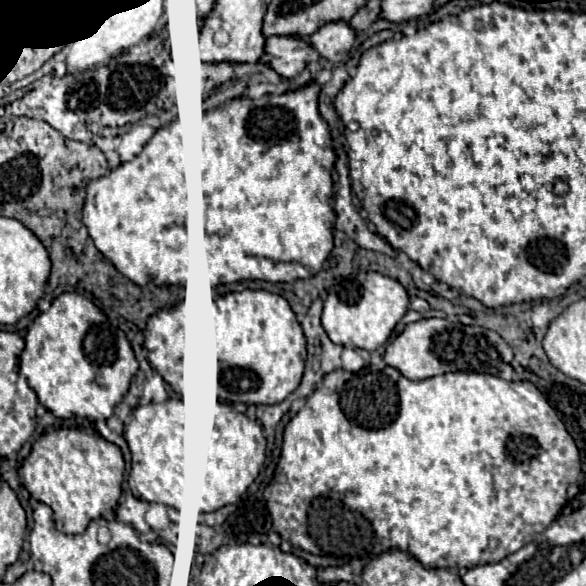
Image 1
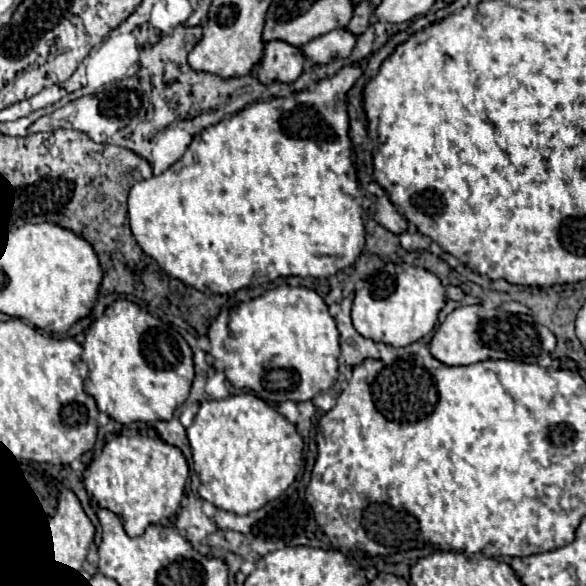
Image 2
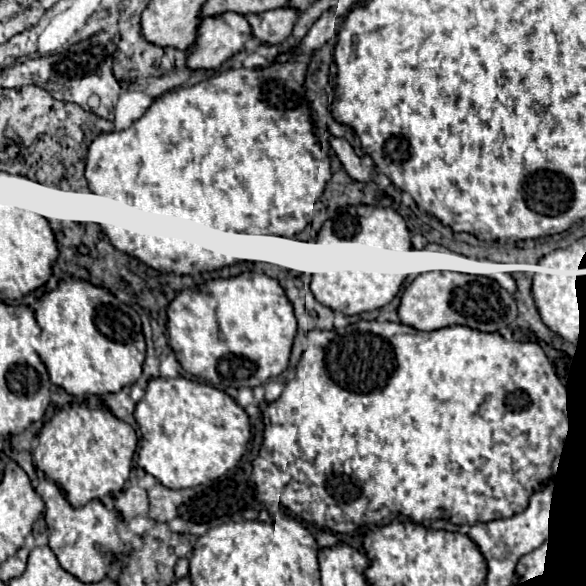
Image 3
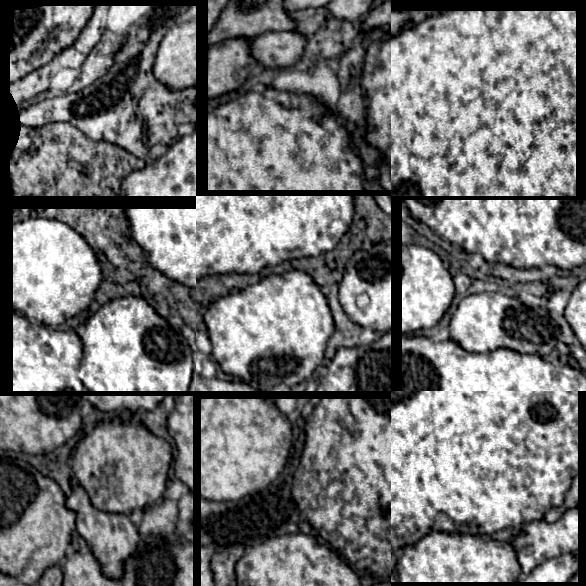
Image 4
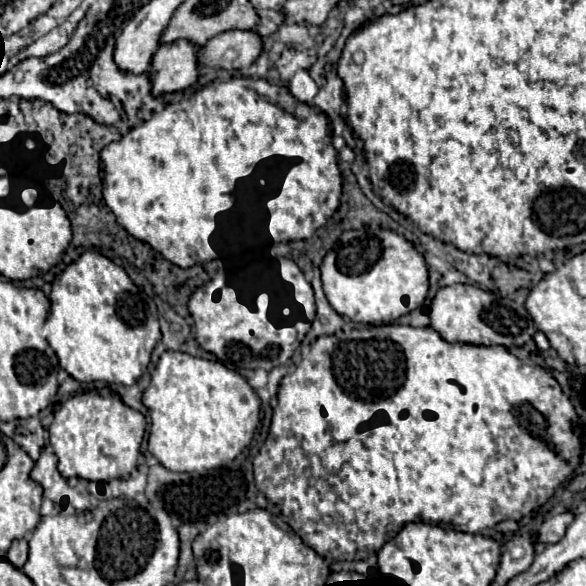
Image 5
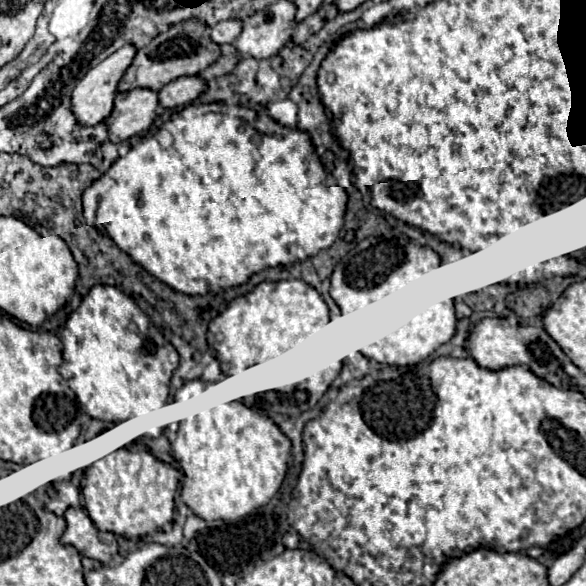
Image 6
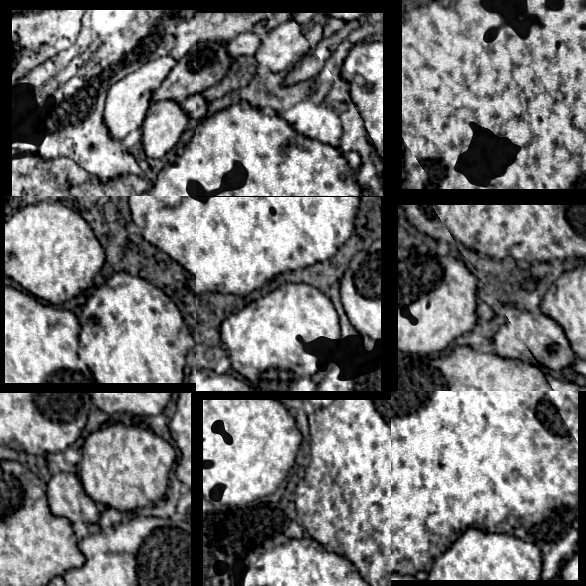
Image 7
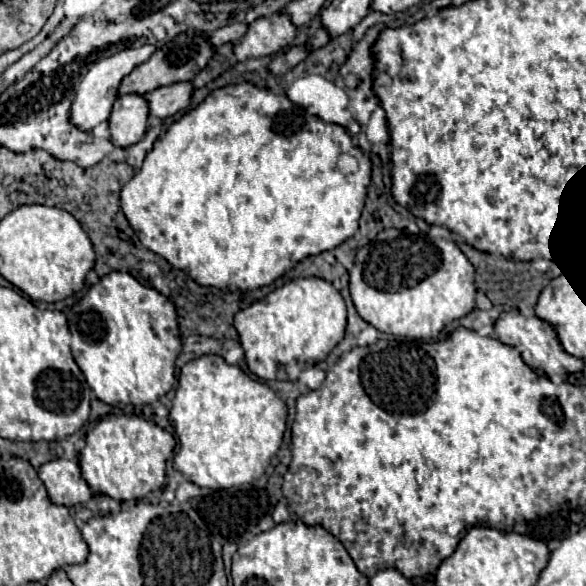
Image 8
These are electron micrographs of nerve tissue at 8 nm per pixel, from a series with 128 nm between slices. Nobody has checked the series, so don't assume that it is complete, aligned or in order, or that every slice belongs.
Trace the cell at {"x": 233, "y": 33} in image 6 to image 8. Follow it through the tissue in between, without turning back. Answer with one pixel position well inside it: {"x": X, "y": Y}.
{"x": 229, "y": 35}

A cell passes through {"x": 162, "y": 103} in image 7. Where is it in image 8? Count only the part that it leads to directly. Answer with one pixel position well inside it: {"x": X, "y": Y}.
{"x": 128, "y": 121}

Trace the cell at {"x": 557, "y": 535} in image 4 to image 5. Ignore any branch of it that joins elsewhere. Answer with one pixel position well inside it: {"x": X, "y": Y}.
{"x": 553, "y": 530}

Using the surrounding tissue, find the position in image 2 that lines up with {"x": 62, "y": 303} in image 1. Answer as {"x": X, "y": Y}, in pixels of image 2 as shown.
{"x": 115, "y": 310}

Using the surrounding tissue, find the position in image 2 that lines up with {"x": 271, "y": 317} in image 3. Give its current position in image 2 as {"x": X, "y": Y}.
{"x": 319, "y": 330}

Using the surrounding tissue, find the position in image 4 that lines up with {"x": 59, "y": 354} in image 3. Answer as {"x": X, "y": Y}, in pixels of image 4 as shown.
{"x": 104, "y": 383}

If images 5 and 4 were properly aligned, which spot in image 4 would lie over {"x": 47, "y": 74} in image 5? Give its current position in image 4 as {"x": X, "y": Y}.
{"x": 69, "y": 106}

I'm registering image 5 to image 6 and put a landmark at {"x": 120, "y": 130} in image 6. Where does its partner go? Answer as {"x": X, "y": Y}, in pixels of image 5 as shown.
{"x": 141, "y": 94}

